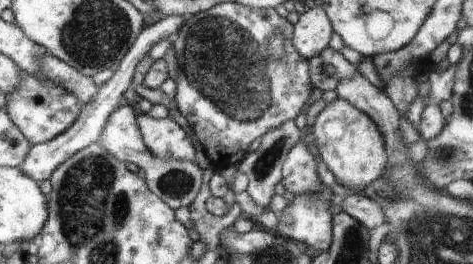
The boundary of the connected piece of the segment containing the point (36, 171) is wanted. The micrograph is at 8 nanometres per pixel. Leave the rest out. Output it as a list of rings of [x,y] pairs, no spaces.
[[[167,16],[151,24],[148,28],[144,27],[137,36],[137,39],[131,44],[129,51],[122,57],[121,63],[114,69],[114,75],[111,79],[99,88],[99,91],[95,94],[91,102],[82,105],[81,111],[77,119],[73,122],[73,125],[57,137],[54,137],[51,141],[33,144],[25,156],[23,163],[20,165],[20,170],[40,185],[43,181],[49,181],[51,174],[59,165],[67,161],[68,157],[75,155],[75,153],[86,148],[88,145],[100,141],[103,128],[109,116],[119,107],[117,103],[121,101],[124,91],[131,86],[137,64],[148,55],[148,51],[160,39],[177,33],[180,25],[186,19],[187,17],[184,16]]]

